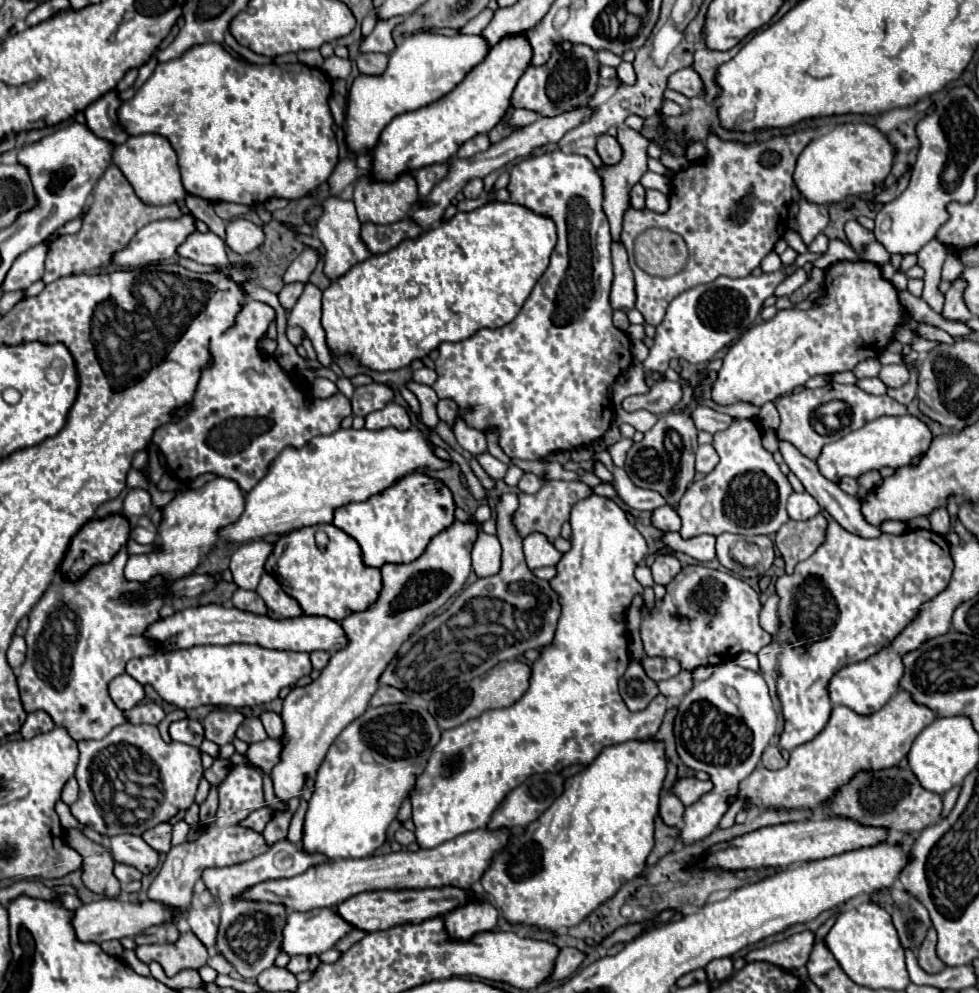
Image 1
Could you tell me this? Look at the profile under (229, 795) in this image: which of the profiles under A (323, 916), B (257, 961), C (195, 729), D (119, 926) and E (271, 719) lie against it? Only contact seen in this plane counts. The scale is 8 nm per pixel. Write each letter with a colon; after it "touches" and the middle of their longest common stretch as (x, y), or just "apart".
A: apart
B: touches (232, 863)
C: apart
D: touches (159, 903)
E: apart

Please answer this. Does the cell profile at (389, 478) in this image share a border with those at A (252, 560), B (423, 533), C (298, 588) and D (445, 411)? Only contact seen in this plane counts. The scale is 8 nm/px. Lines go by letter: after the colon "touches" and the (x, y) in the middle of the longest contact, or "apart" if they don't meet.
A: touches (254, 539)
B: touches (375, 494)
C: touches (309, 525)
D: apart

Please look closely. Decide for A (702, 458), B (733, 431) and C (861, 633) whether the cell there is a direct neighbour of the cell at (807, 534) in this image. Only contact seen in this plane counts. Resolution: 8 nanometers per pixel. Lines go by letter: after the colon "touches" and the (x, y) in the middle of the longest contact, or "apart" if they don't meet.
A: apart
B: touches (782, 525)
C: touches (817, 548)

